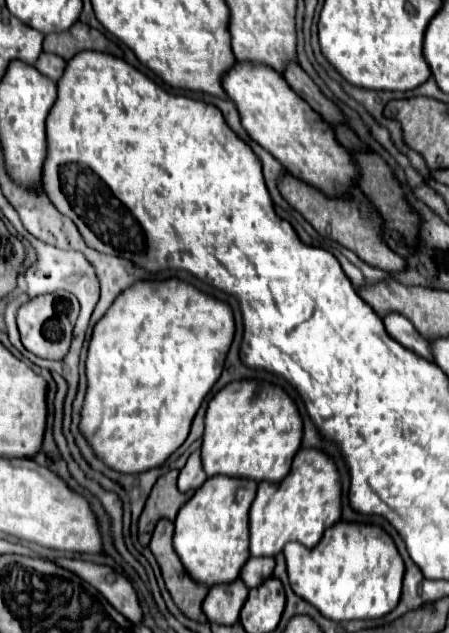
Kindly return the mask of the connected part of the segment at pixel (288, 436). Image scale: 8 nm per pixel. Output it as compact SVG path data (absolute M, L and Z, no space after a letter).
M237 380L221 388L209 402L203 434L203 468L207 476L237 476L255 482L281 482L295 452L301 448L303 418L281 386L257 380Z

